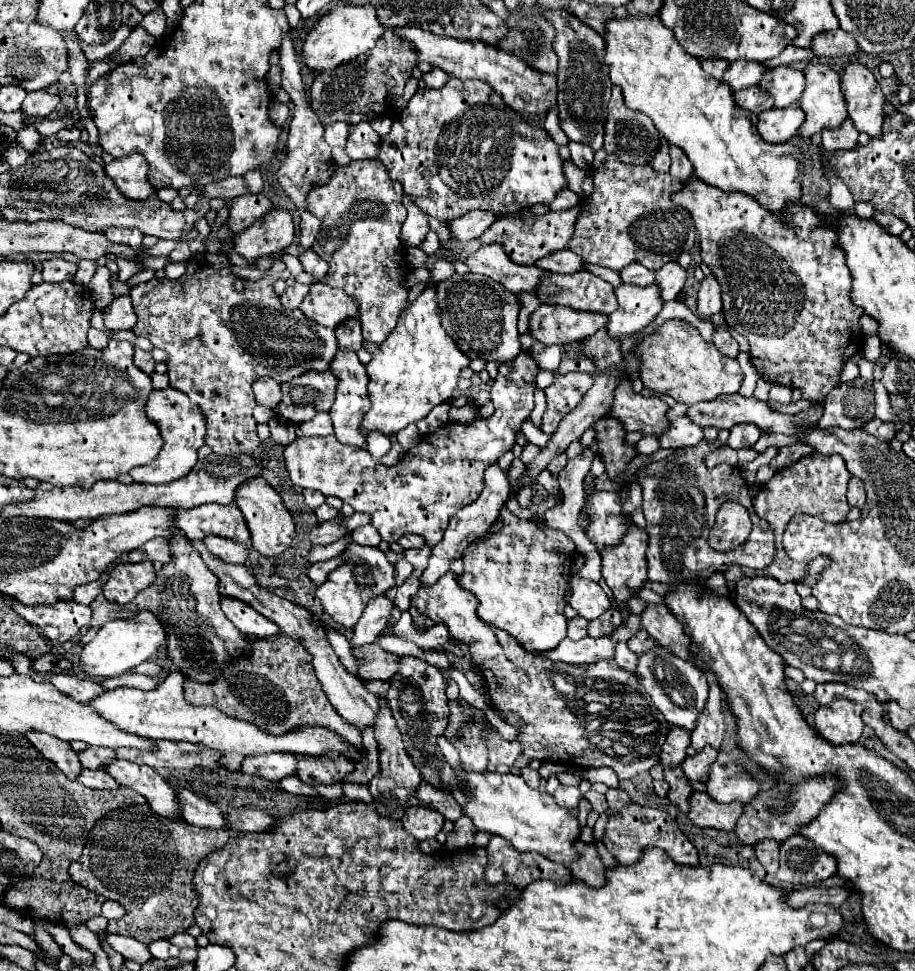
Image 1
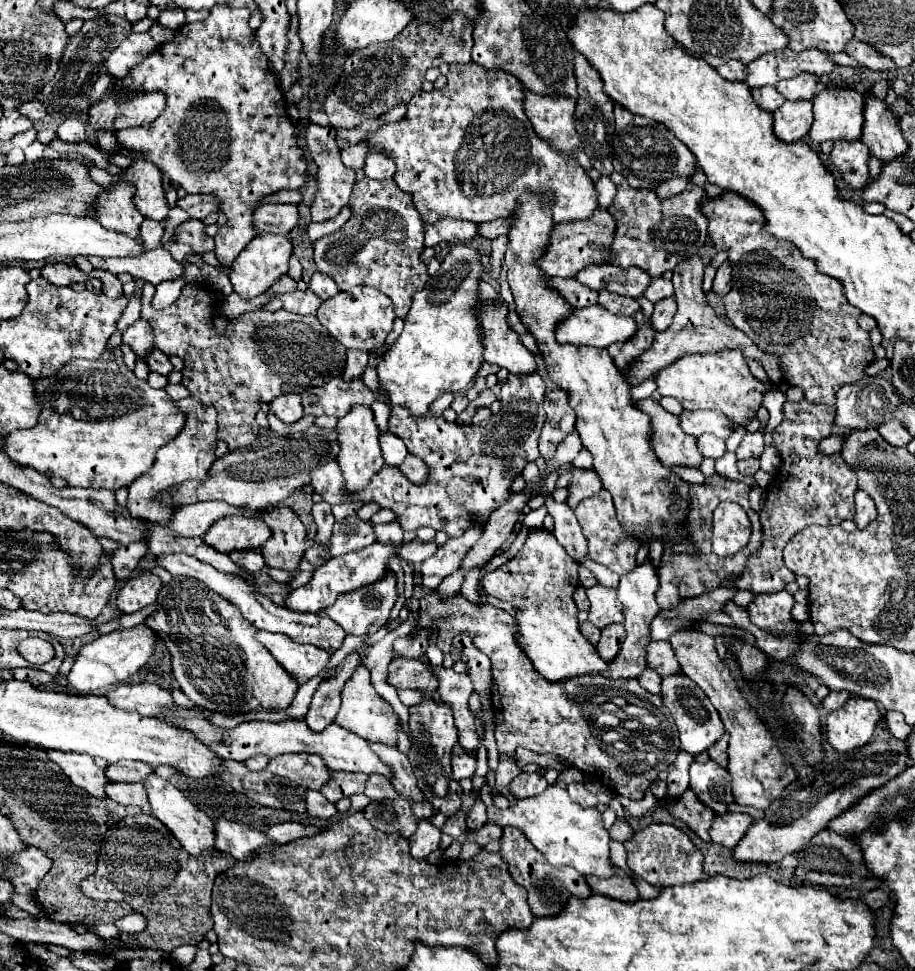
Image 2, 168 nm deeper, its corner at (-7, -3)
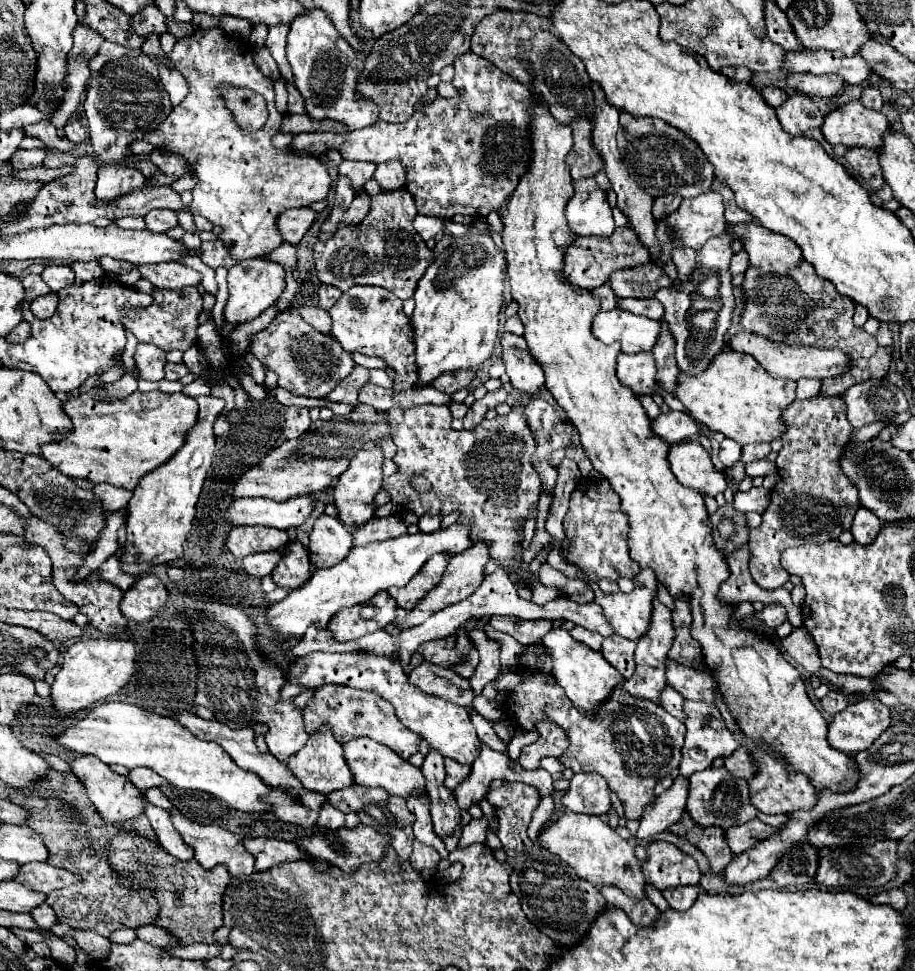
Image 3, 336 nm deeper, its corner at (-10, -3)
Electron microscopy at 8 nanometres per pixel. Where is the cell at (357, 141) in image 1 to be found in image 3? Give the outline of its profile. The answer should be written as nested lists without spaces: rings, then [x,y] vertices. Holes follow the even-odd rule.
[[[389,160],[389,162],[377,164],[377,170],[375,170],[373,178],[377,180],[377,184],[379,184],[383,190],[403,188],[403,182],[405,182],[403,164],[399,164],[397,160]]]

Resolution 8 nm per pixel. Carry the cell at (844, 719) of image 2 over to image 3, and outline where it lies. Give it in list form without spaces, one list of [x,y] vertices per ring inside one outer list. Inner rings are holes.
[[[863,698],[851,702],[843,712],[835,714],[829,724],[827,740],[833,748],[855,754],[867,750],[883,730],[891,724],[891,710],[877,698]]]

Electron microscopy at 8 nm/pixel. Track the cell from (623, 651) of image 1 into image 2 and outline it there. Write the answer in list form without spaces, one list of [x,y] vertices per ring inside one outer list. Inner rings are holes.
[[[652,668],[644,670],[644,674],[640,674],[638,682],[640,682],[640,686],[644,686],[650,694],[660,696],[660,684],[662,684],[662,678],[660,678]]]

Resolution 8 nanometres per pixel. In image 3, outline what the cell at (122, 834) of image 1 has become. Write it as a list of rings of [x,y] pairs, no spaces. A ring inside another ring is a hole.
[[[119,828],[107,848],[109,862],[121,878],[131,880],[133,886],[151,886],[151,890],[155,890],[155,900],[161,908],[155,926],[165,928],[173,938],[177,938],[179,946],[215,942],[213,932],[223,926],[221,900],[227,886],[227,870],[223,866],[203,870],[195,860],[171,858],[157,840],[149,840],[129,828]]]

